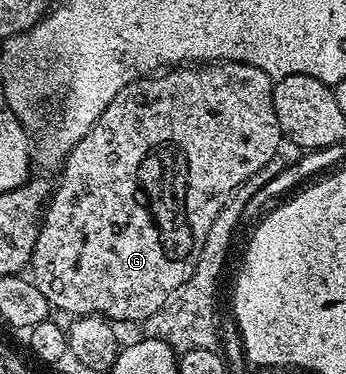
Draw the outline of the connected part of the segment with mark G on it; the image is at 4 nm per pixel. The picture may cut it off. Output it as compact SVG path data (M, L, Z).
M223 60L220 62L205 62L200 66L174 66L160 74L144 76L142 80L131 82L111 98L107 110L99 114L99 118L79 138L79 142L69 151L60 169L61 181L55 184L47 201L47 207L41 217L39 238L35 242L33 259L31 261L31 281L39 288L49 303L50 309L70 312L70 317L98 316L109 322L115 320L145 320L168 305L175 290L191 278L195 270L195 262L199 262L199 254L203 250L203 242L207 242L207 230L211 230L211 222L219 215L219 210L236 192L239 185L247 182L255 170L263 170L267 162L271 162L271 154L279 147L281 127L279 118L275 118L273 105L274 77L263 74L250 64L240 64Z

